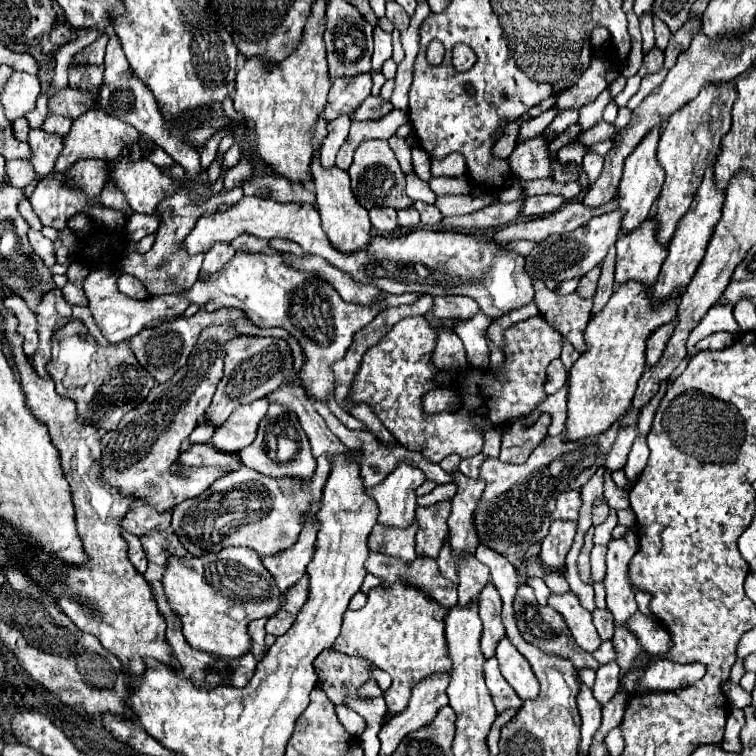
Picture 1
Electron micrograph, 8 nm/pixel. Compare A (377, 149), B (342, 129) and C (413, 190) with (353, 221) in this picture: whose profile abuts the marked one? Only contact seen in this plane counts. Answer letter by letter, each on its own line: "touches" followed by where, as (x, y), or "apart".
A: touches (354, 194)
B: touches (321, 163)
C: apart

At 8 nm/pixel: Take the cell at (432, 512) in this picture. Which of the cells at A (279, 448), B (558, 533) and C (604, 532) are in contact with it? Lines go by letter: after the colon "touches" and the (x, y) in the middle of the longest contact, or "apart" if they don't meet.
A: apart
B: apart
C: apart

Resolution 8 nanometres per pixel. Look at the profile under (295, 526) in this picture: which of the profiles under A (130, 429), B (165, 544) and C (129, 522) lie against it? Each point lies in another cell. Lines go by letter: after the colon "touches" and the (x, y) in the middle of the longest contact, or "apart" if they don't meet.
A: touches (203, 491)
B: touches (180, 541)
C: touches (171, 519)

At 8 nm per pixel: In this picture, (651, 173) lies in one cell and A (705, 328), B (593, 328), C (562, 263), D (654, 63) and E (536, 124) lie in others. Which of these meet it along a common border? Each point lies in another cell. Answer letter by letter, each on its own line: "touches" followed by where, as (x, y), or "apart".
A: apart
B: apart
C: touches (621, 219)
D: apart
E: apart

